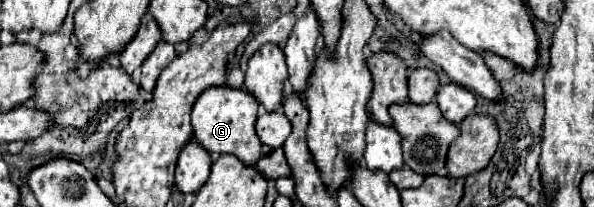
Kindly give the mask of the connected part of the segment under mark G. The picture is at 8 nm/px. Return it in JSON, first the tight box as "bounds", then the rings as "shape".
{"bounds":[192,87,262,165],"shape":[[[210,87],[198,97],[192,109],[194,139],[208,153],[230,153],[238,157],[244,165],[254,165],[262,153],[262,143],[258,143],[258,135],[254,131],[256,117],[258,101],[250,97],[250,93],[232,87]]]}

